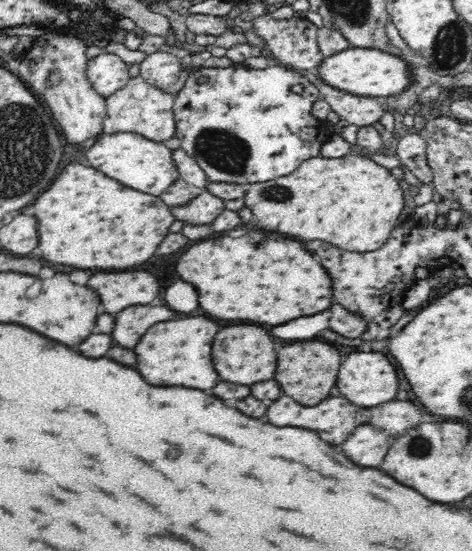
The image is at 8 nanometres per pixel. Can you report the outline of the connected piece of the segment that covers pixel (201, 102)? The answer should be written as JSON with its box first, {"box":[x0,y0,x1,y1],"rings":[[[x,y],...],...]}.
{"box":[173,63,333,185],"rings":[[[271,63],[264,69],[253,69],[242,65],[233,64],[226,68],[221,67],[203,67],[198,71],[193,71],[186,80],[184,86],[174,96],[173,114],[176,124],[177,138],[181,140],[180,148],[194,158],[199,166],[205,171],[209,182],[235,183],[240,185],[250,185],[255,182],[267,182],[273,180],[277,176],[285,176],[289,172],[293,172],[301,162],[308,158],[320,155],[320,150],[331,135],[333,130],[331,124],[325,119],[320,120],[311,115],[311,107],[314,102],[320,99],[319,90],[315,84],[311,83],[306,77],[300,75],[296,71],[290,71],[285,67]]]}

